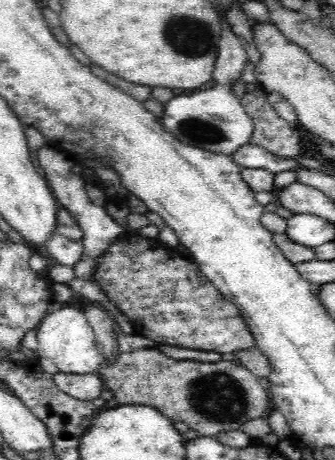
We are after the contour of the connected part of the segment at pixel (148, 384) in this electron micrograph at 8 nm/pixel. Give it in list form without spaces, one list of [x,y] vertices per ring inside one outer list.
[[[157,347],[141,348],[131,353],[119,353],[112,361],[104,361],[97,369],[106,389],[114,393],[118,405],[139,404],[153,406],[175,421],[183,421],[198,436],[241,430],[242,425],[267,417],[269,390],[258,382],[255,374],[245,366],[235,365],[231,357],[217,363],[176,361]]]

